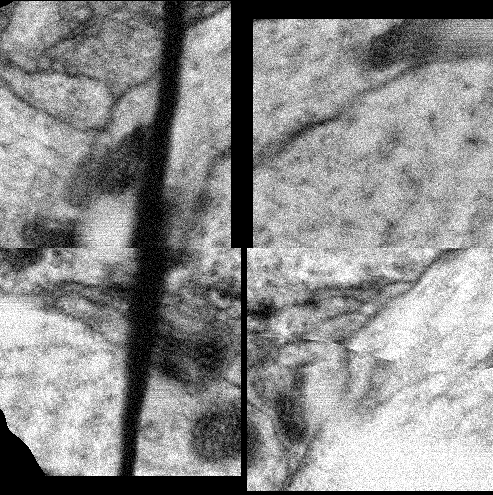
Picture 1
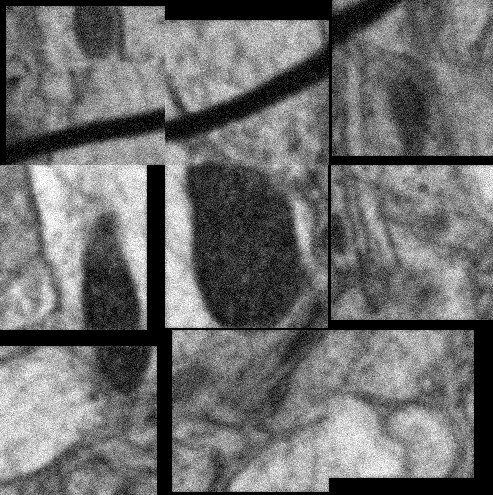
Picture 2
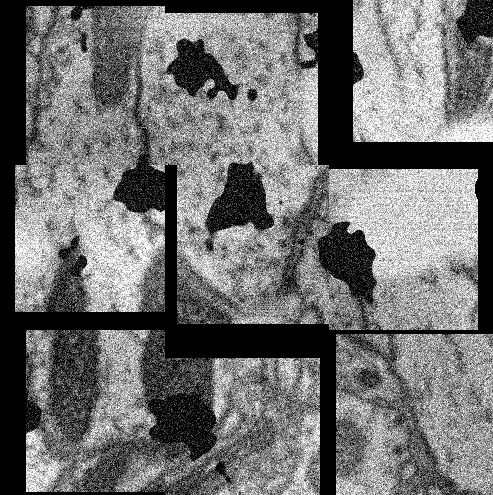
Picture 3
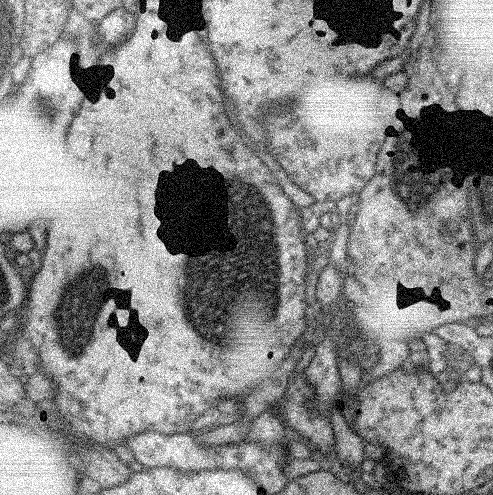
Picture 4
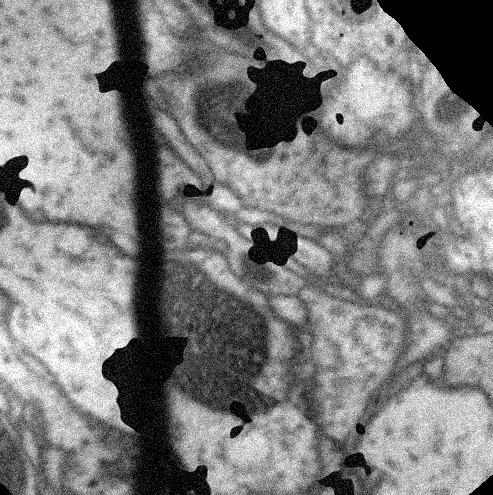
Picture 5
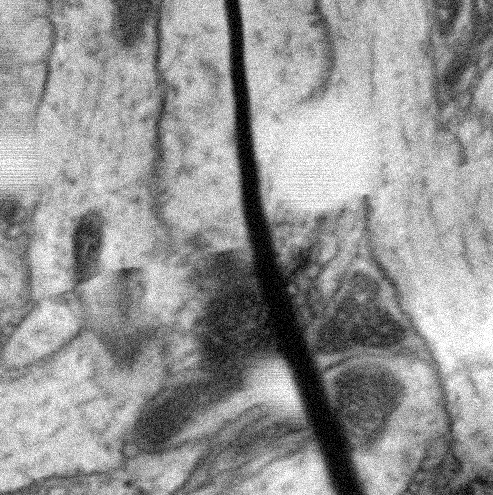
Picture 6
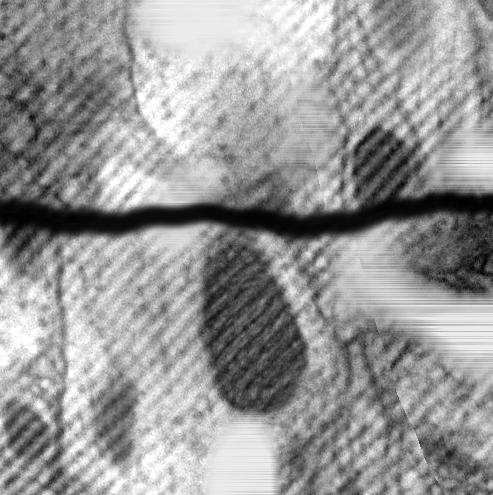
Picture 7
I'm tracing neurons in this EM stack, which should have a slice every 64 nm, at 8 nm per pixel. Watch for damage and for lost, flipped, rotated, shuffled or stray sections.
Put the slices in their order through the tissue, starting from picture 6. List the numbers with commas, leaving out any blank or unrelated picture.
6, 1, 3, 2, 5, 4, 7

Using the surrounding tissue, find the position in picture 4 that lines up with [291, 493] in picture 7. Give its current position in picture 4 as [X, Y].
[227, 433]

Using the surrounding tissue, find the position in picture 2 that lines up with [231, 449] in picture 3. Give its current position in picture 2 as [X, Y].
[322, 296]

